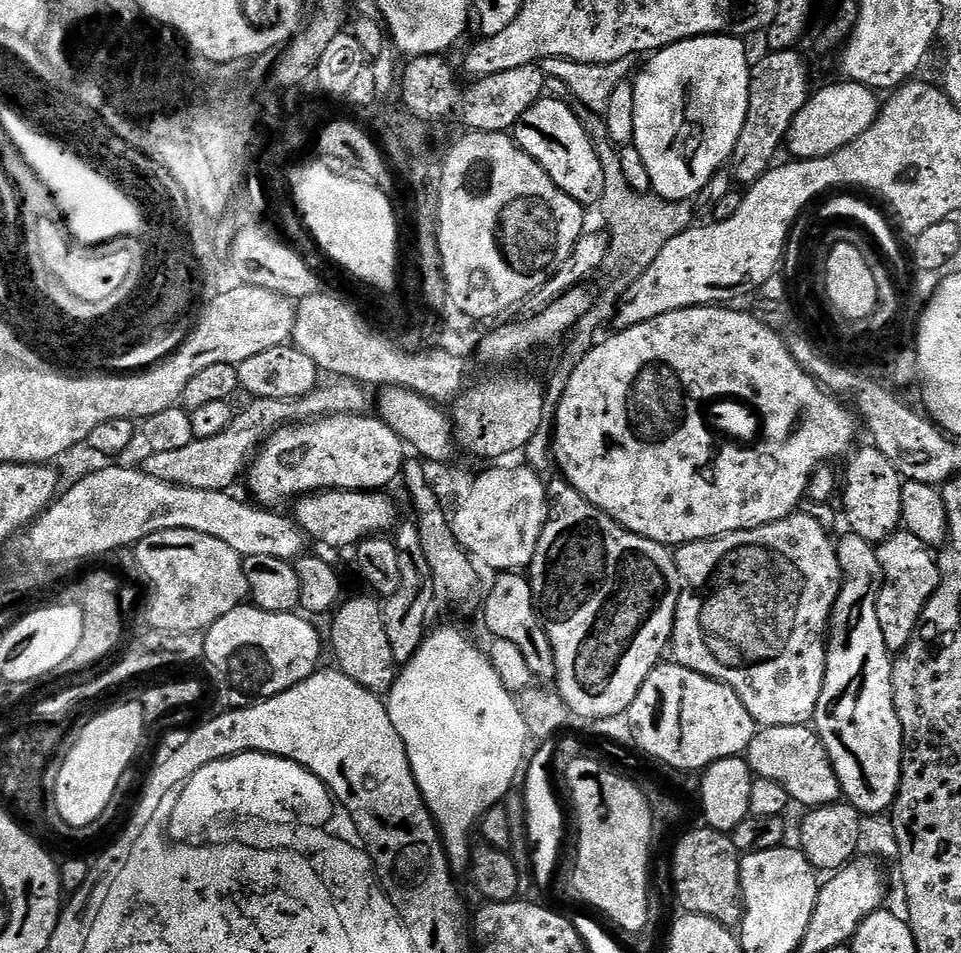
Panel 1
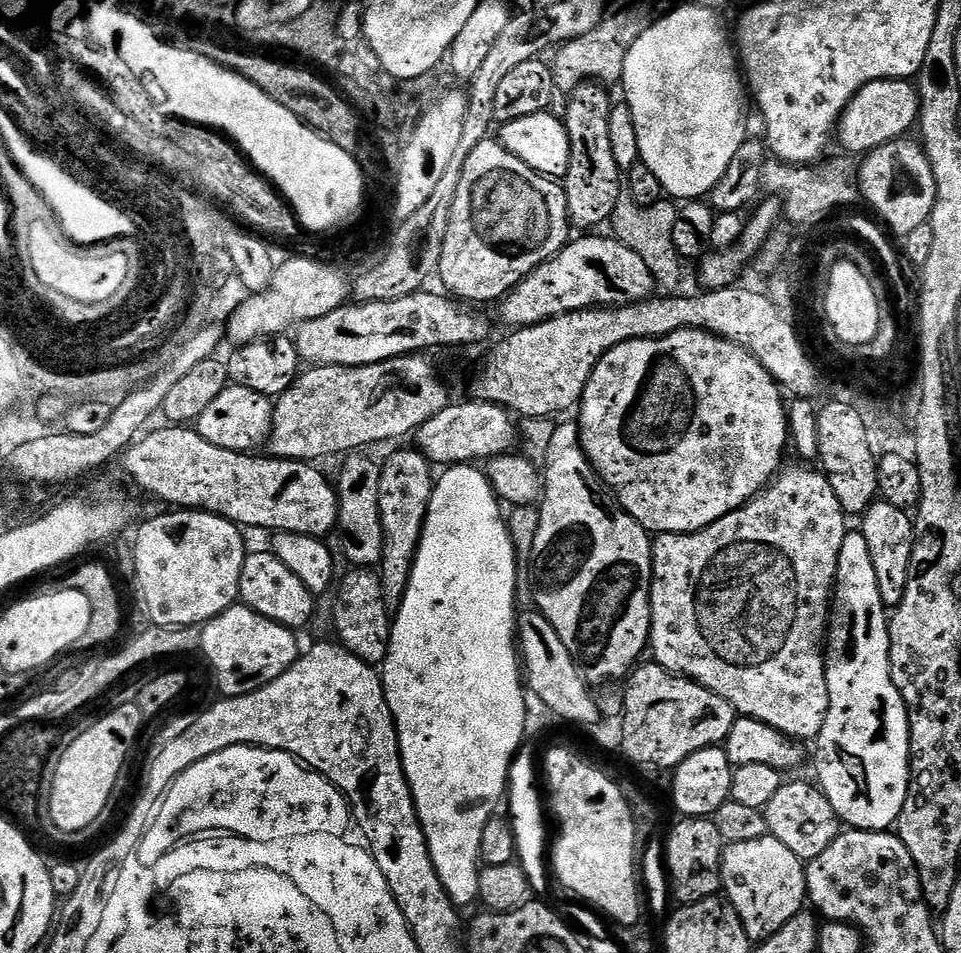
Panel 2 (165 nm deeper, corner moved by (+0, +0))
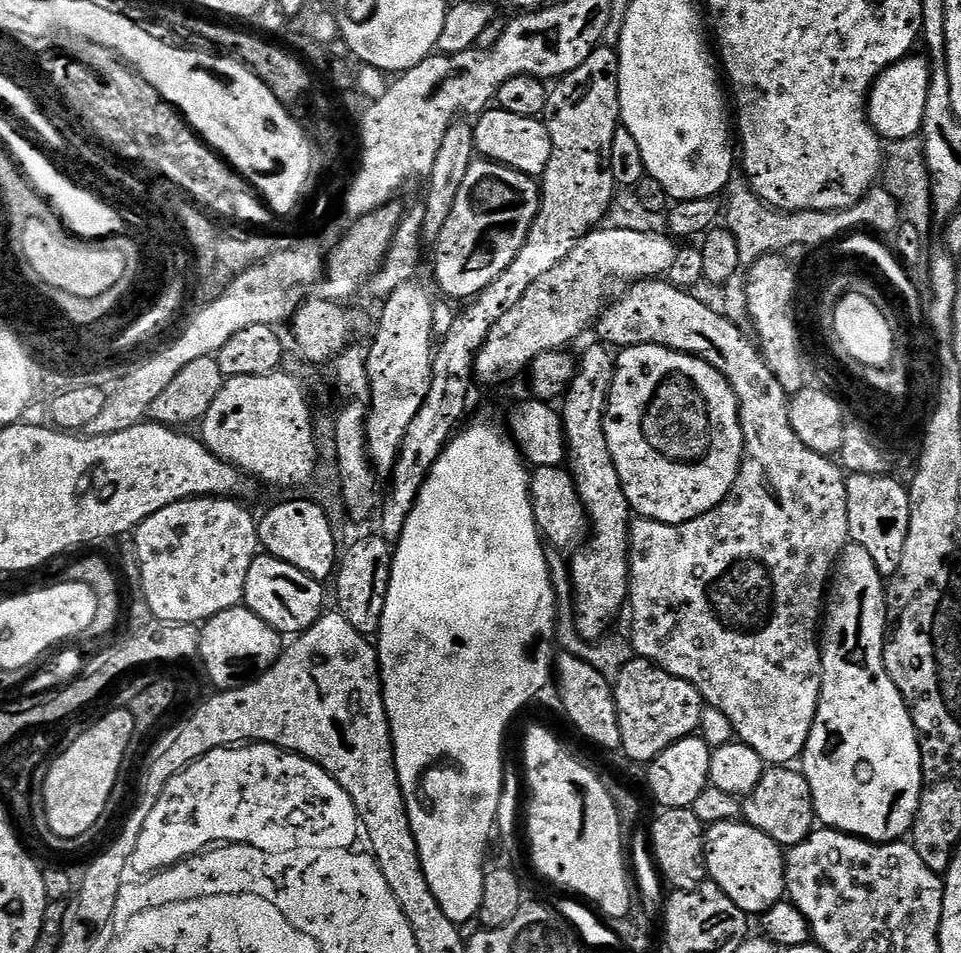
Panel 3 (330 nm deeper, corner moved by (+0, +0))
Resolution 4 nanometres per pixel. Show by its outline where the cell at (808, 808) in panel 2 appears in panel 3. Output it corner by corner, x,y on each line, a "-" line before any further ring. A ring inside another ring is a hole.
792,766
769,767
754,786
749,796
742,800
742,819
745,824
754,826
754,830
762,830
766,838
770,838
781,848
787,850
802,842
814,831
818,821
814,802
810,794
810,782
806,782
803,771

